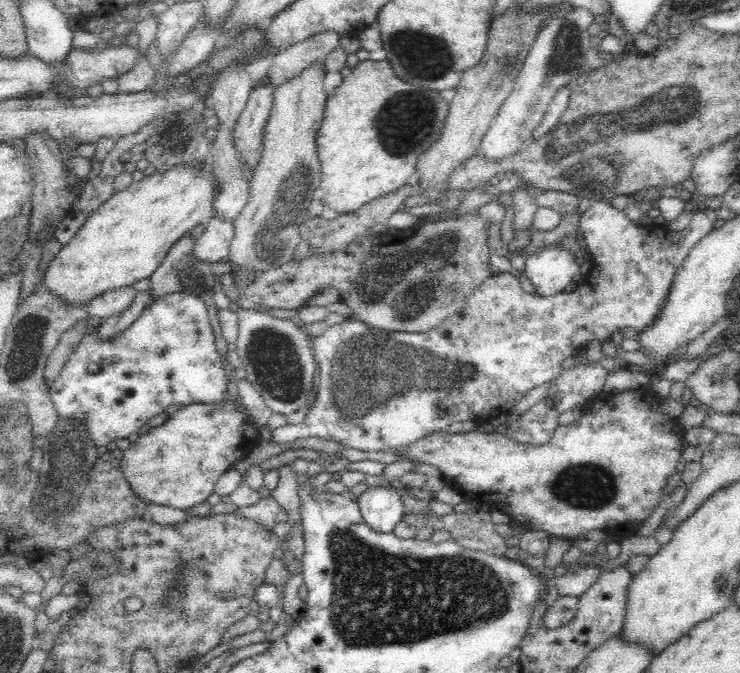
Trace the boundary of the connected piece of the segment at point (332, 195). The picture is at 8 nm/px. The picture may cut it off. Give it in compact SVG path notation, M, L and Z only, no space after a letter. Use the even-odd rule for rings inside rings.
M367 59L356 63L349 76L343 78L340 86L334 89L332 94L327 96L326 106L324 106L324 118L322 118L322 122L320 122L320 128L318 128L318 134L316 134L316 140L314 142L316 143L316 157L318 157L318 161L320 161L318 196L321 198L322 202L334 210L334 212L349 213L358 210L360 206L374 200L374 198L398 191L401 187L404 187L408 178L414 174L414 164L416 164L417 158L432 144L432 142L436 142L436 140L440 138L448 114L448 108L448 101L438 94L438 91L414 86L413 84L400 80L386 59L382 61Z

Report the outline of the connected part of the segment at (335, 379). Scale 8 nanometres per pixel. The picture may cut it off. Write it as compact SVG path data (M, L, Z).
M592 201L592 205L588 207L579 216L578 229L580 230L580 238L585 243L588 252L597 256L594 263L592 274L577 280L578 285L571 292L564 291L564 294L556 294L552 298L541 298L539 295L532 295L525 292L518 283L517 276L512 273L498 273L489 276L485 281L482 281L475 290L472 290L472 295L468 296L466 303L459 310L444 322L438 324L432 330L426 333L400 333L386 332L384 330L373 329L366 326L360 320L352 320L352 322L344 321L342 324L336 324L328 328L322 336L311 339L313 348L313 356L317 361L318 368L318 390L315 391L314 399L311 400L305 416L301 424L286 424L277 428L267 427L271 434L270 442L276 444L287 444L288 442L296 442L300 438L320 438L321 440L334 440L342 444L345 448L352 448L359 451L370 452L399 452L420 442L422 438L428 438L430 434L445 431L445 429L460 421L473 421L477 424L490 424L500 414L506 413L512 408L516 402L522 400L522 396L531 388L536 388L544 383L552 383L561 374L561 367L565 359L572 355L573 348L584 349L592 340L606 341L613 338L626 327L633 328L637 331L642 331L657 315L661 312L661 307L665 304L668 291L672 287L672 280L677 270L682 266L682 262L691 248L701 239L704 238L712 229L714 229L714 220L717 219L716 211L710 208L693 210L693 219L688 227L684 230L662 230L662 236L656 236L658 228L656 225L641 226L636 222L632 222L626 217L623 211L612 207L606 201Z

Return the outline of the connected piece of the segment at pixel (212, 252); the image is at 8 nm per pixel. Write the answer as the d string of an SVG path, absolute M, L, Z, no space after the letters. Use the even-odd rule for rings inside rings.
M213 217L206 230L195 240L195 255L200 261L218 262L228 256L230 242L234 234L232 221Z

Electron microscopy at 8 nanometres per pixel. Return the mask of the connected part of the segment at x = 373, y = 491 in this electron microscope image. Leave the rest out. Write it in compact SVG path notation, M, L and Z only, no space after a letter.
M368 486L359 496L358 507L368 529L378 533L392 532L404 514L399 489L390 486Z

